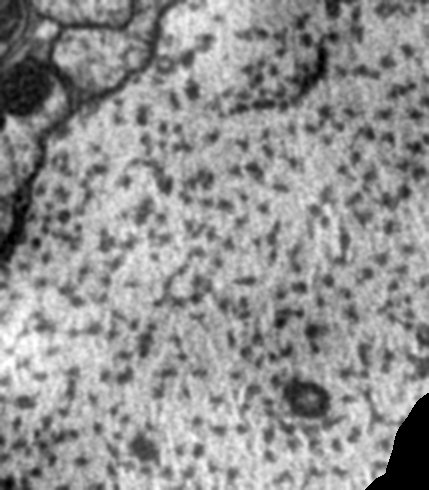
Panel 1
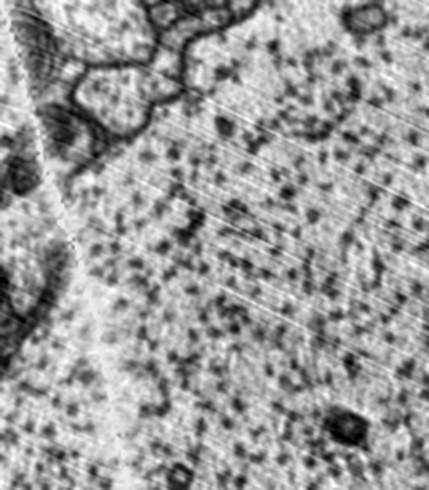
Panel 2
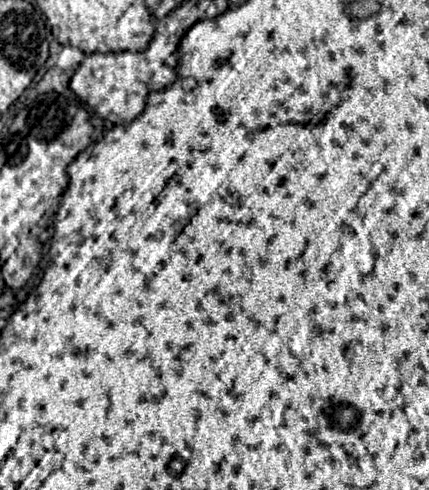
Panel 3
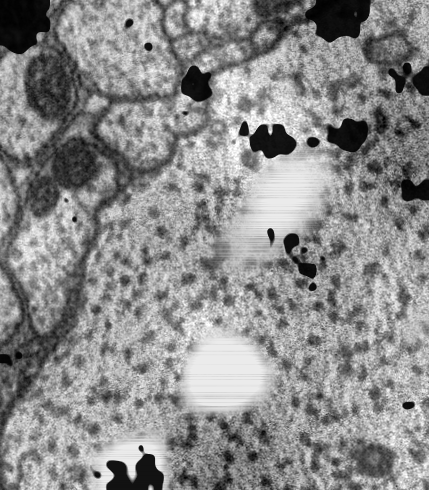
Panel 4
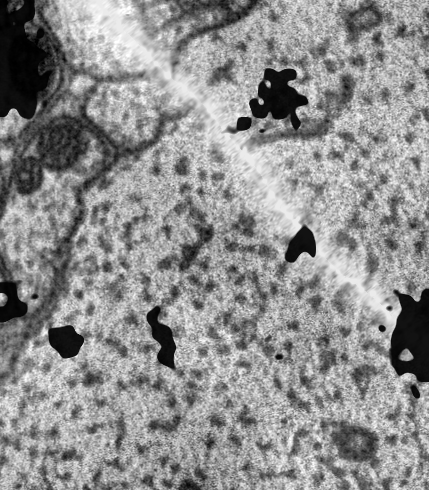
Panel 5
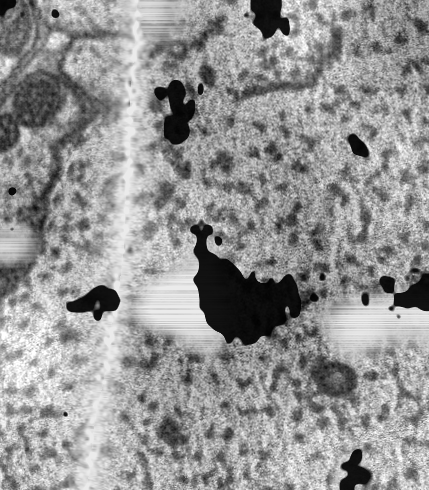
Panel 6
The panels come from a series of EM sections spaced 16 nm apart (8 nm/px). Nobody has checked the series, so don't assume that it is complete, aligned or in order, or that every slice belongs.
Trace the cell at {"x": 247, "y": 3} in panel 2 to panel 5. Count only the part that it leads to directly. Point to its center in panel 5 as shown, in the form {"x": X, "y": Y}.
{"x": 239, "y": 1}

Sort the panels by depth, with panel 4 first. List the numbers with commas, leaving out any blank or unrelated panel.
4, 2, 3, 5, 6, 1

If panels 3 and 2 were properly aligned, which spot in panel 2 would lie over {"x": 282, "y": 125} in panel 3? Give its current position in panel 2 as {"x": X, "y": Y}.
{"x": 286, "y": 136}

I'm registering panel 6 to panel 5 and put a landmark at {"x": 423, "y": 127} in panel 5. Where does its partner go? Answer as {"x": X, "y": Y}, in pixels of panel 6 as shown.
{"x": 414, "y": 79}

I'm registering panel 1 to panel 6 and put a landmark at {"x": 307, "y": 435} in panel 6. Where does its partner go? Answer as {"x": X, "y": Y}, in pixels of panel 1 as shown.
{"x": 277, "y": 455}

